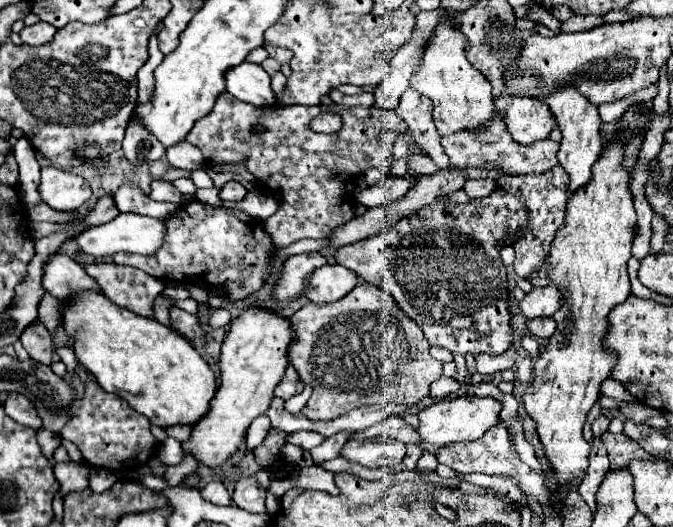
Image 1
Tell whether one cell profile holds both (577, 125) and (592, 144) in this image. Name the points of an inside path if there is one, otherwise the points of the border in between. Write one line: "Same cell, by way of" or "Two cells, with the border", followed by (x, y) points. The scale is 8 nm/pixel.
Same cell, by way of (594, 138)

